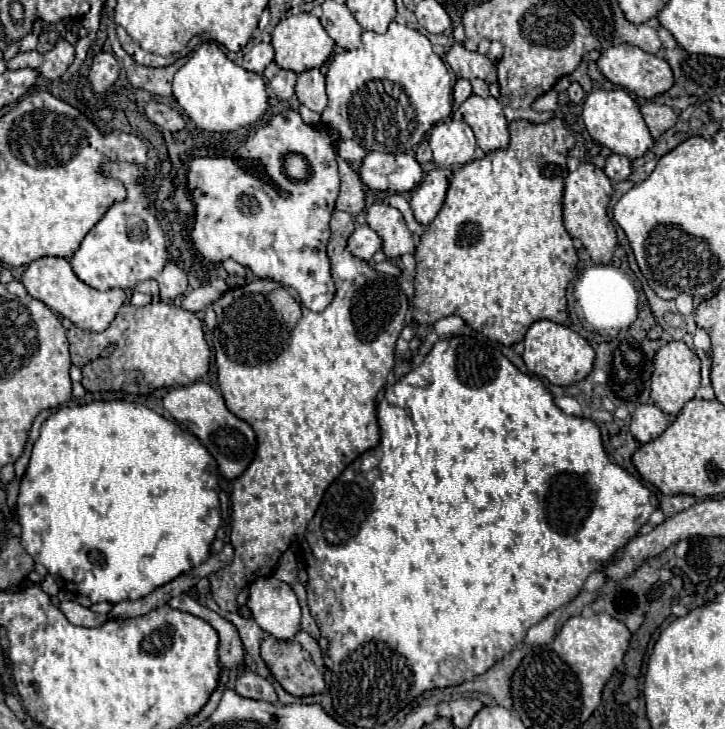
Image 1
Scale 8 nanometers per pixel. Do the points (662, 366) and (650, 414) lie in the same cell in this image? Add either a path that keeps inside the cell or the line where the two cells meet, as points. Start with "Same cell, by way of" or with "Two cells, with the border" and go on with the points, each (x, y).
Two cells, with the border (651, 402), (655, 403), (666, 415), (671, 416), (672, 418)

